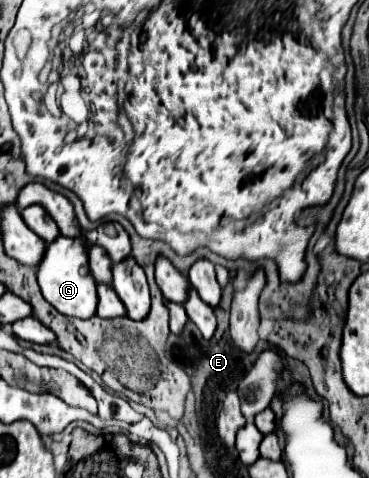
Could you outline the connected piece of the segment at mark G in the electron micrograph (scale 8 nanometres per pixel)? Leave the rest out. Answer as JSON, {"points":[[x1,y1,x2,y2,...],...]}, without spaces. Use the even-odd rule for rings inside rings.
{"points":[[56,238,56,242,46,246,44,262,38,266,38,284,44,298,64,316,74,318,92,318,98,308,96,280,92,278,88,264,88,244,84,238]]}

